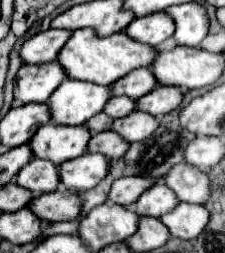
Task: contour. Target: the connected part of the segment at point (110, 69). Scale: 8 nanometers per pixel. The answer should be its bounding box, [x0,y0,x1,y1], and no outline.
[57,28,157,86]

